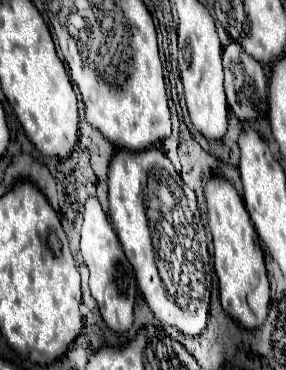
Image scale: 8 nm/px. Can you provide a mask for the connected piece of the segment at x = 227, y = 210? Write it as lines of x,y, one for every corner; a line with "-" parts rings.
209,178
205,182
207,222
213,234
213,268
219,278
219,296
223,310
247,330
257,330
267,318
269,310
269,280
265,270
265,254
255,236
253,222
241,204
235,186
225,178

